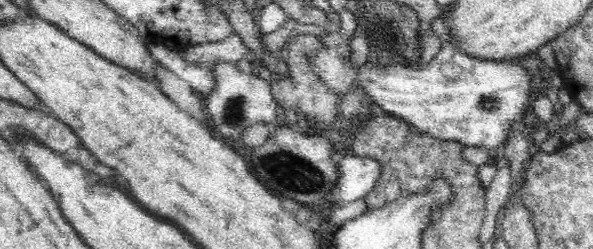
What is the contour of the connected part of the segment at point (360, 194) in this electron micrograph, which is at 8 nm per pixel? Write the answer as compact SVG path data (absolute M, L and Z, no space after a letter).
M338 151L333 154L332 158L338 164L340 177L336 190L328 196L328 200L314 207L320 206L321 213L326 212L329 201L330 204L336 204L332 207L336 208L363 198L376 186L381 176L381 162L372 157L344 155L343 151Z

